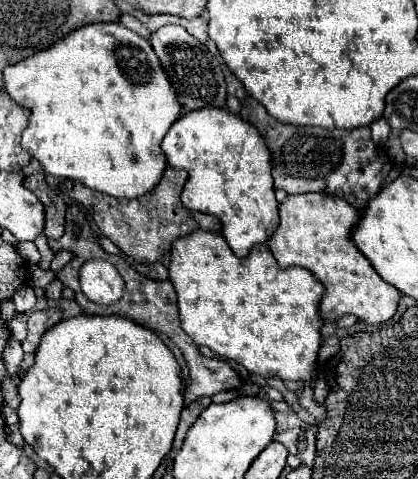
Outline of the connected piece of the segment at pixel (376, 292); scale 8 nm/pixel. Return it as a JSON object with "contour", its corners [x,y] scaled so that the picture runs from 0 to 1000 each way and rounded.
{"contour":[[[725,403],[691,407],[667,432],[667,449],[672,466],[644,499],[644,520],[672,557],[730,557],[778,591],[768,662],[782,674],[816,658],[849,658],[883,678],[902,678],[940,662],[959,612],[892,566],[888,545],[844,507],[840,486],[859,466],[859,441],[844,428],[816,411],[778,403]]]}

